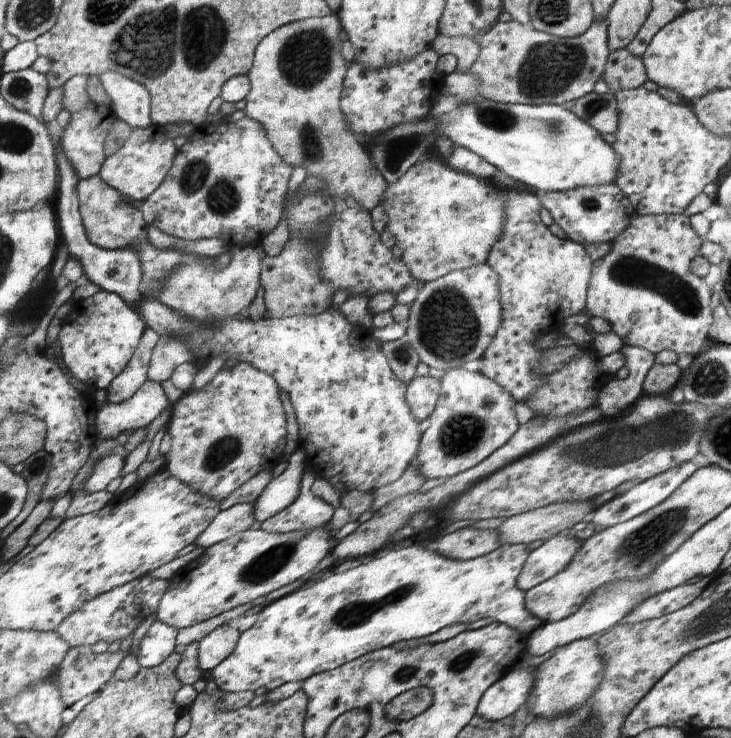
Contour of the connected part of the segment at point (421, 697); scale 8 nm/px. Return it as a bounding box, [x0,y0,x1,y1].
[386,687,432,722]

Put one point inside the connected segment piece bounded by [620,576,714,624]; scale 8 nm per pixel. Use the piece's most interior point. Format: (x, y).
(665, 602)

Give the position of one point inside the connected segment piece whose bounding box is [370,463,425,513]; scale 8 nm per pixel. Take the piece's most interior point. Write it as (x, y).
(411, 482)

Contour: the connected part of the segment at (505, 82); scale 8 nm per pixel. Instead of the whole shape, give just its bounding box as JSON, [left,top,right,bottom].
[469,20,611,105]

